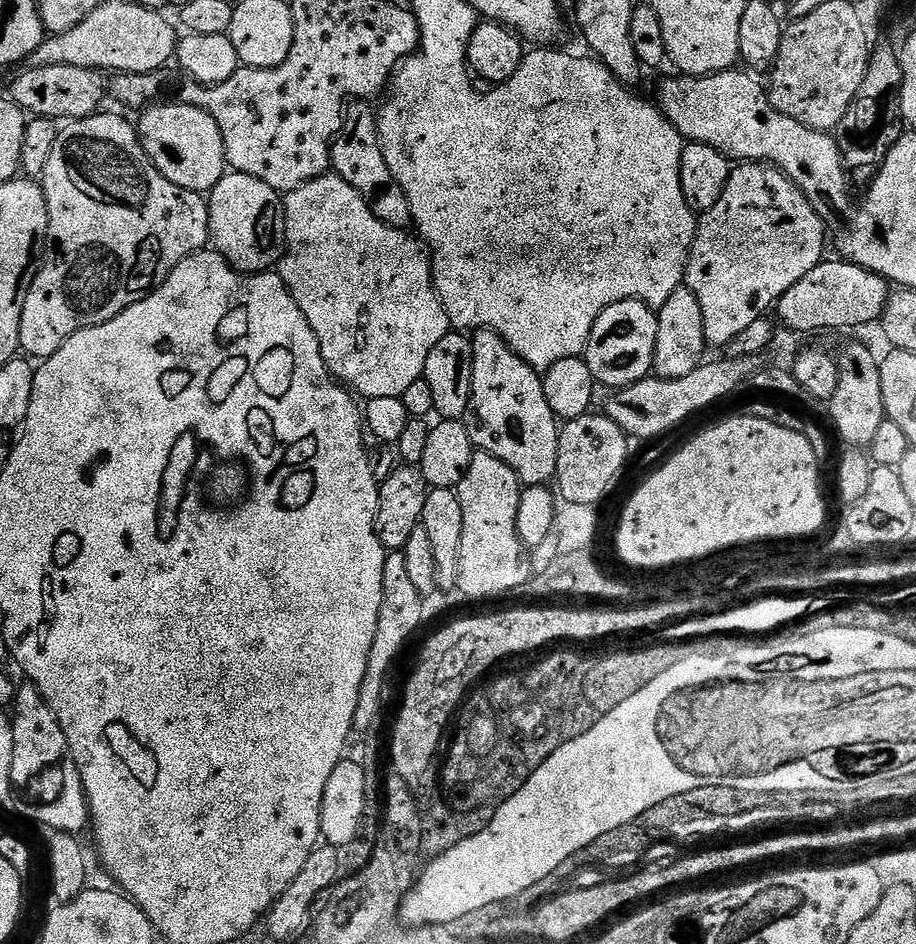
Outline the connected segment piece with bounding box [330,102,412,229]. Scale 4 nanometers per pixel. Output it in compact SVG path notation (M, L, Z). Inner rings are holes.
M352 102L345 107L344 121L332 140L330 164L335 175L350 182L350 186L354 186L358 194L362 194L362 198L368 201L370 210L379 220L407 229L412 224L412 213L408 211L408 199L404 197L402 186L398 186L394 174L390 174L390 166L386 166L386 158L380 145L380 131L376 125L378 112L372 106L368 102Z

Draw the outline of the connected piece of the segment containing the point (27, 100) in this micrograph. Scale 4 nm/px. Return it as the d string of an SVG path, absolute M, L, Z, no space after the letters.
M82 66L25 67L23 71L12 84L10 99L23 108L29 117L57 122L84 120L93 115L104 100L103 71Z

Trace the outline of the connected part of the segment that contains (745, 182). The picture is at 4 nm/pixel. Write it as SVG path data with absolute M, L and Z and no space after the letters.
M740 162L733 167L722 198L718 198L715 206L699 217L686 273L686 286L698 298L698 306L702 306L702 322L706 330L706 338L713 349L715 347L716 350L724 349L734 338L738 338L738 334L742 334L742 330L746 330L746 326L754 326L754 322L761 319L767 313L764 311L767 308L769 311L776 301L782 298L782 294L786 294L786 290L790 290L790 286L802 282L802 278L806 278L806 274L810 274L810 270L814 270L814 266L821 264L826 256L824 232L826 233L825 222L814 210L814 206L810 206L806 194L802 190L798 190L796 183L779 168L763 162Z

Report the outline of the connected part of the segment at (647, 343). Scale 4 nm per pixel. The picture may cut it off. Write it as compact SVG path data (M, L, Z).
M640 300L615 302L602 314L598 314L598 322L594 322L594 330L590 330L588 345L584 347L582 359L590 366L590 374L597 385L608 387L608 390L628 388L634 382L648 379L653 371L654 350L658 342L658 318L656 312Z

